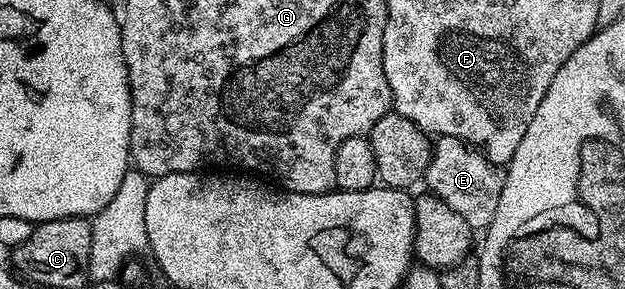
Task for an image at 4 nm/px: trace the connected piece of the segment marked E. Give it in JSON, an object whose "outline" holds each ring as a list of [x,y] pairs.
{"outline":[[[442,136],[435,141],[423,183],[428,184],[427,191],[431,195],[439,196],[452,210],[458,210],[473,230],[487,230],[494,210],[498,210],[498,198],[502,198],[504,174],[505,169],[489,162],[480,149],[453,136]]]}

